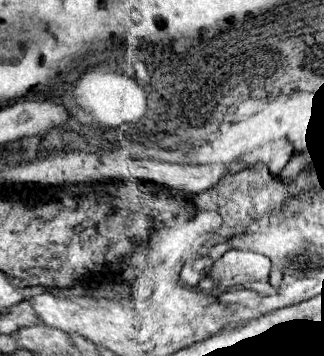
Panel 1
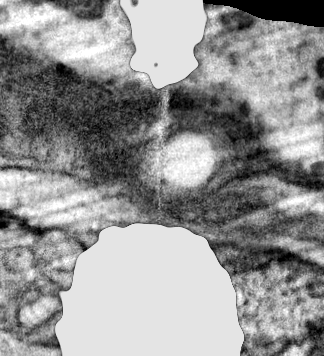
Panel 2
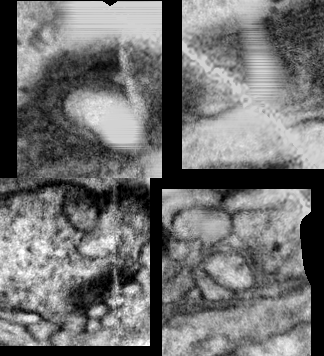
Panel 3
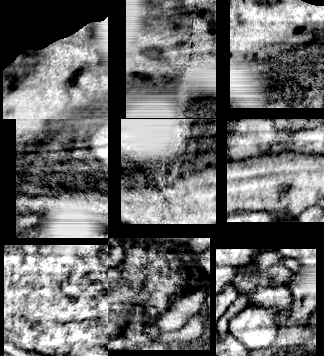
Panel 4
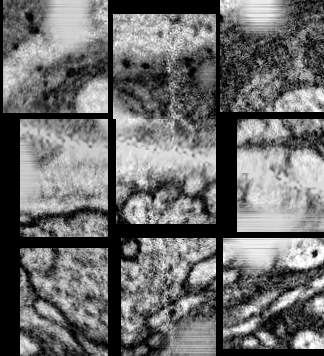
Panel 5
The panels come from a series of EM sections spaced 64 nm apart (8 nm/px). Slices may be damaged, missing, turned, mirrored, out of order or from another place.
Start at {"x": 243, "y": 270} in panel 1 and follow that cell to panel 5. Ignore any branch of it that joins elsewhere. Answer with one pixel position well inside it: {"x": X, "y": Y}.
{"x": 301, "y": 252}

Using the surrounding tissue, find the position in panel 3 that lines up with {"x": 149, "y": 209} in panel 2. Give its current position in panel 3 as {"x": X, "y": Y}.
{"x": 143, "y": 159}

